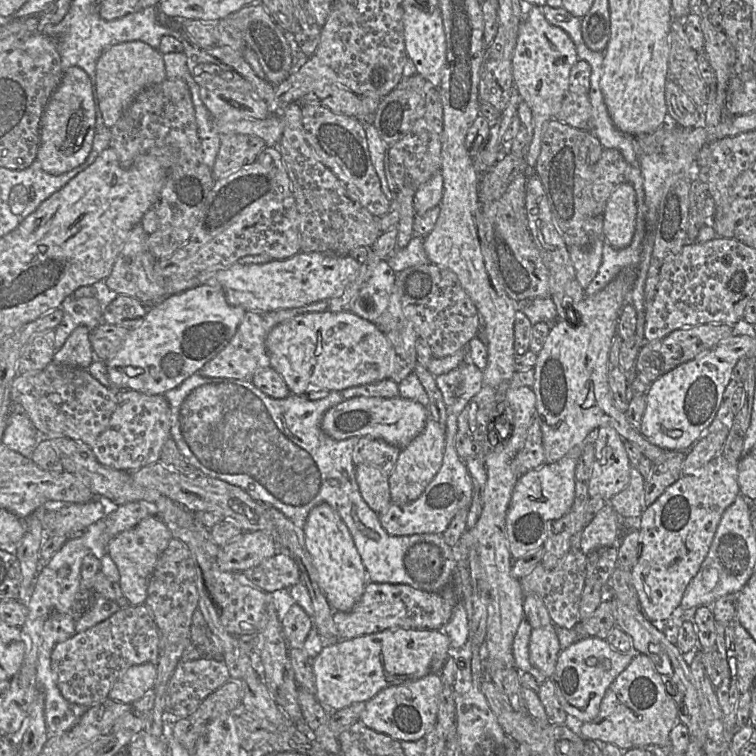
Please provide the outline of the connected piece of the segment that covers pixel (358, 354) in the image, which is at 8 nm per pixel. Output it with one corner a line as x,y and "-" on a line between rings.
313,312
296,315
276,326
266,339
270,366
283,378
291,394
299,396
313,389
343,391
389,379
394,370
395,351
381,329
353,312

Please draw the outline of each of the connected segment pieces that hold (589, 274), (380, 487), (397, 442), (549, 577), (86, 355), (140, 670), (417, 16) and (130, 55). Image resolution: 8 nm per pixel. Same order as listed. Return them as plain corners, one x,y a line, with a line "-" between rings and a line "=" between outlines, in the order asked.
601,237
584,247
568,247
576,278
584,289
588,287
598,273
602,263
604,243
605,240
=
357,465
355,475
364,501
377,514
384,513
392,504
388,476
367,465
=
355,397
345,399
327,411
322,419
321,428
324,433
338,441
351,437
370,437
402,449
423,430
428,419
428,408
416,401
401,397
=
570,550
553,569
537,565
519,582
523,596
536,595
544,603
557,627
574,629
580,622
579,606
586,579
587,555
579,550
=
79,326
70,334
63,346
56,350
53,362
87,369
94,359
91,331
85,326
=
152,663
132,665
116,680
108,697
133,704
153,689
156,677
157,669
=
404,3
403,27
408,58
416,66
417,73
438,88
446,63
446,39
439,8
426,11
=
142,41
123,42
106,49
96,63
97,105
106,126
113,127
142,90
159,84
166,78
163,54

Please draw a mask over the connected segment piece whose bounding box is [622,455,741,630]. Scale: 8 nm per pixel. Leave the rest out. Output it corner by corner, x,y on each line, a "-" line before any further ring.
720,455
697,469
684,472
653,504
645,508
637,521
622,520
622,537
631,529
637,529
640,534
641,553
637,564
631,569
632,581
643,613
652,623
658,624
659,630
664,630
666,623
681,611
683,595
707,557
723,513
741,494
737,473
738,464

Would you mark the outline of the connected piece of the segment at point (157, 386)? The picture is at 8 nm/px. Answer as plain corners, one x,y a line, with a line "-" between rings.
200,284
180,293
171,294
150,306
143,321
130,329
117,353
106,361
111,386
116,390
135,390
146,394
164,395
191,375
198,373
235,335
246,310
231,305
218,286

